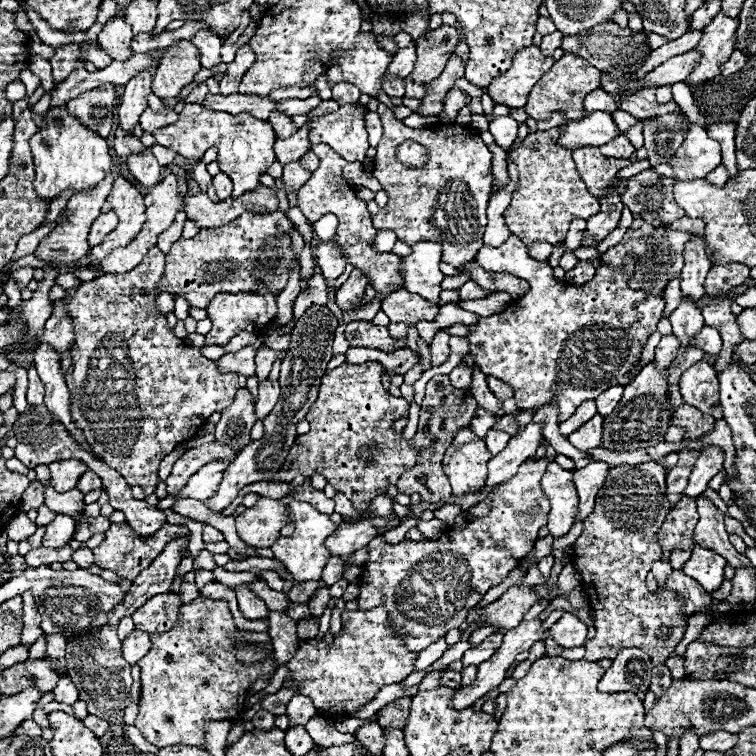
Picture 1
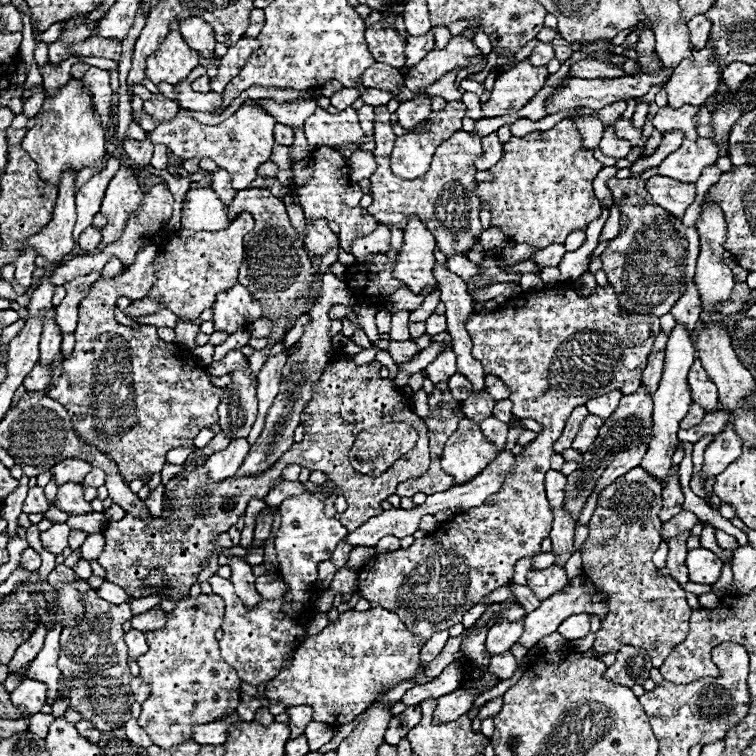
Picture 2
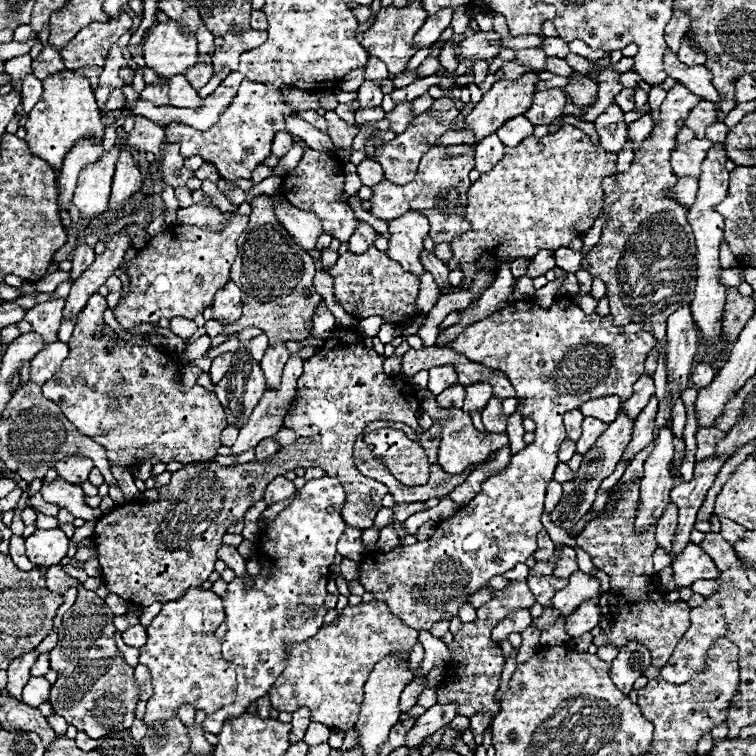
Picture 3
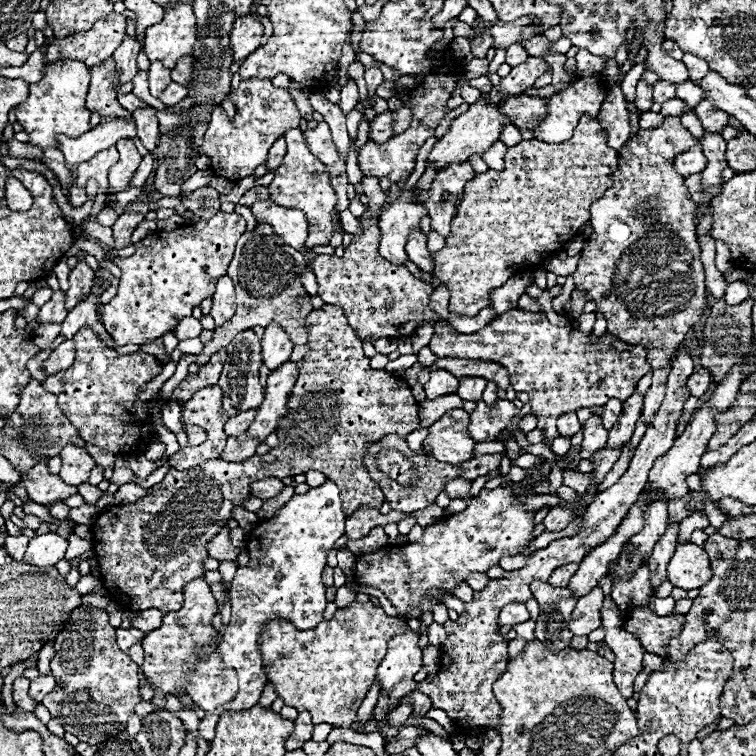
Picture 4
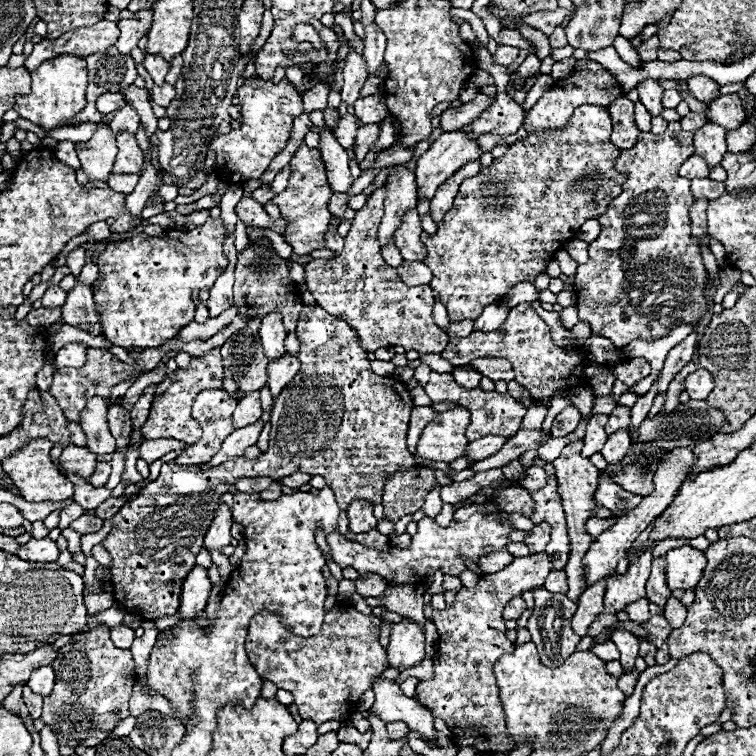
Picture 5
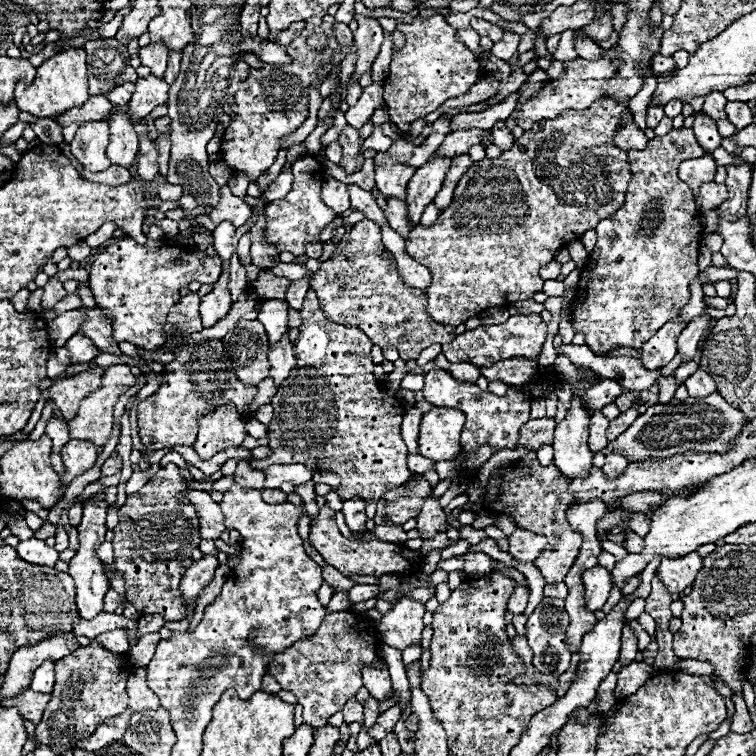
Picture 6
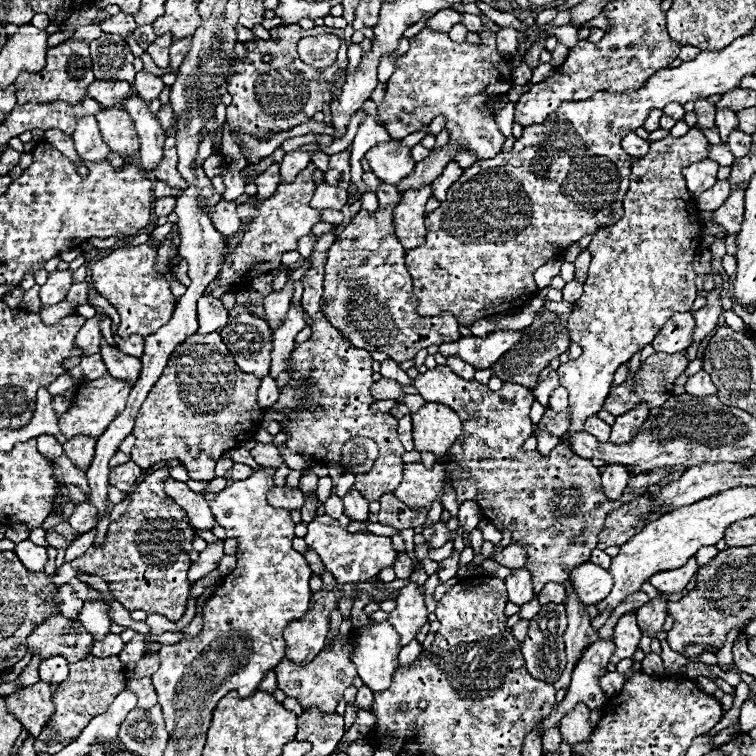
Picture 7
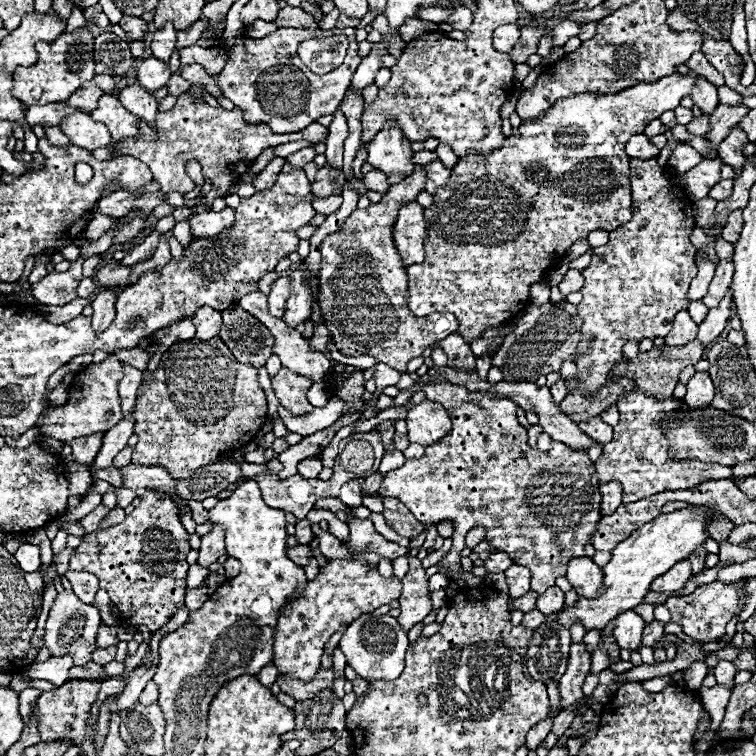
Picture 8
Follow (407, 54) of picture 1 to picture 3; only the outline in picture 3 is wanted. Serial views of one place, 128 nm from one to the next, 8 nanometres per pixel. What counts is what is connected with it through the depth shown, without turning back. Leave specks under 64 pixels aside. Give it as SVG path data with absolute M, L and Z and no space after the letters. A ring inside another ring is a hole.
M442 8L440 12L436 12L436 16L430 16L424 22L424 26L420 28L420 32L414 38L414 44L418 48L422 48L422 46L428 46L428 44L436 42L440 38L442 30L450 24L450 20L452 20L452 8Z

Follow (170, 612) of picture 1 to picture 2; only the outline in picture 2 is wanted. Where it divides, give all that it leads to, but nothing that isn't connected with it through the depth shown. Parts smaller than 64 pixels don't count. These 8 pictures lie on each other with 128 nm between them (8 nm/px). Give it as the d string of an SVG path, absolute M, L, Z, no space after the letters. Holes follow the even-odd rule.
M152 608L140 616L132 618L132 628L140 630L140 632L148 632L148 630L156 630L162 628L166 622L166 612L160 608Z

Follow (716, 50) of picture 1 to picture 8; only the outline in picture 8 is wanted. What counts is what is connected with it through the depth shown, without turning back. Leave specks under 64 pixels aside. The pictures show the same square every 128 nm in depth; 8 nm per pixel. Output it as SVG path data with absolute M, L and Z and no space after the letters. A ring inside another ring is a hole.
M632 160L630 162L630 186L632 186L632 220L622 224L620 228L610 232L610 242L606 246L594 248L590 264L582 270L582 276L586 284L582 286L582 302L576 306L578 316L584 320L582 324L582 340L580 340L580 360L578 366L578 378L566 380L570 392L576 390L588 390L596 392L606 382L608 372L616 362L622 358L622 348L630 340L644 340L644 338L656 338L666 336L672 328L672 320L676 312L688 308L688 286L692 278L696 276L698 268L694 264L696 248L690 244L688 236L694 230L694 212L692 202L686 198L682 186L678 184L676 176L658 166L658 160Z

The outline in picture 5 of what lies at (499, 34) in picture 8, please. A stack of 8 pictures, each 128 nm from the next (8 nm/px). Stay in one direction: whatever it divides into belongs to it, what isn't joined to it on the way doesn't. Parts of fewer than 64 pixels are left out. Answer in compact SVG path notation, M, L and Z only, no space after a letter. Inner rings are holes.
M498 46L498 50L494 52L494 62L502 66L510 66L516 58L518 58L518 50L512 46Z

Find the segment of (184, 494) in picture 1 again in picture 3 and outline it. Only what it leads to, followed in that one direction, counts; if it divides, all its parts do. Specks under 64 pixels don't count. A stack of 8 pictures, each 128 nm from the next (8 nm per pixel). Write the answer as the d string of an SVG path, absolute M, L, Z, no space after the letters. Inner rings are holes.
M320 300L316 312L314 312L313 318L313 330L310 334L310 337L319 338L325 340L330 335L330 330L332 326L336 326L334 322L334 316L330 314L330 310L326 308L326 302ZM290 356L284 372L280 388L266 388L260 404L252 412L252 416L246 420L246 424L240 428L238 440L232 446L232 454L240 454L246 450L256 448L260 440L272 438L284 422L284 404L290 404L296 394L296 380L302 374L302 358Z

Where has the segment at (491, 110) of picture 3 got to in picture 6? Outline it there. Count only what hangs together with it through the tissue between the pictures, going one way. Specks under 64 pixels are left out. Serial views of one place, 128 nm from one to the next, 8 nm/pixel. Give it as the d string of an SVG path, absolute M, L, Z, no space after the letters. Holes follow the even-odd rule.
M438 158L434 162L428 162L416 170L412 180L408 182L406 192L406 206L408 206L408 220L410 228L420 224L420 216L424 208L434 200L434 196L440 192L444 176L450 168L452 158Z

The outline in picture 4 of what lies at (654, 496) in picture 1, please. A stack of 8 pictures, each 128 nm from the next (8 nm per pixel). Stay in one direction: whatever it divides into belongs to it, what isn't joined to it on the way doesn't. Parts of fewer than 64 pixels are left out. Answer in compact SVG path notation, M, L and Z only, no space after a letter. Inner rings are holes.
M640 606L636 608L624 622L624 630L632 632L642 644L644 644L644 650L646 652L652 652L652 654L658 654L662 658L668 658L668 642L672 636L678 636L680 630L684 626L684 616L678 614L678 616L656 616L654 612L650 612L648 606Z

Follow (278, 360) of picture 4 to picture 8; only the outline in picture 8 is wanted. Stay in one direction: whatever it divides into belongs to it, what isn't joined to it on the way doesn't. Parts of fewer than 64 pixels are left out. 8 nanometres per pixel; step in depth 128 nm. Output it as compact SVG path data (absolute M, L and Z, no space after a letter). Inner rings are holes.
M278 278L272 286L272 292L268 294L268 308L274 318L284 316L288 296L290 296L290 278Z

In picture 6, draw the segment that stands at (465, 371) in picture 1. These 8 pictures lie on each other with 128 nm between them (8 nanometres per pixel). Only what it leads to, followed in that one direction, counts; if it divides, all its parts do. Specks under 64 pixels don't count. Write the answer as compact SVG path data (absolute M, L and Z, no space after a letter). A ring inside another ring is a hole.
M406 408L404 420L402 420L402 438L408 446L408 452L418 452L418 426L420 426L422 412L416 408Z

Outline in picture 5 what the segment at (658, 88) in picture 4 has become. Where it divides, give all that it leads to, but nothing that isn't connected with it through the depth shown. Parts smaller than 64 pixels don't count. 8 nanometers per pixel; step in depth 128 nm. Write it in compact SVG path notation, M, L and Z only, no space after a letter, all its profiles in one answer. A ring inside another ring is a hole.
M664 90L664 98L662 98L662 106L664 108L672 108L676 110L676 106L682 102L682 96L678 90Z

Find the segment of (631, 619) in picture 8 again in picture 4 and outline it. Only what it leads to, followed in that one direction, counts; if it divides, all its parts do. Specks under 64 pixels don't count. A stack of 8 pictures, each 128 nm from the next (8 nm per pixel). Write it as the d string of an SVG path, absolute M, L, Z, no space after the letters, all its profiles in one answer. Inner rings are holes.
M604 614L602 626L606 628L606 644L616 654L614 660L614 682L618 690L624 694L624 698L630 698L634 694L632 684L638 676L638 670L642 666L644 648L642 644L630 634L624 632L624 628L618 628L616 622L620 622L618 614Z

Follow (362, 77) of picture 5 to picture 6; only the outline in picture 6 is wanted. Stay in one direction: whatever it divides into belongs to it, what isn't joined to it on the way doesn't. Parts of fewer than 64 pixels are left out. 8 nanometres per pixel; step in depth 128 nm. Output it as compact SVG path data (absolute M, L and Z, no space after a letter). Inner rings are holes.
M354 14L354 20L358 22L358 28L354 30L354 40L358 46L358 62L356 62L354 80L358 80L360 74L366 72L370 68L372 60L378 56L384 34L382 34L382 28L376 18L370 18L364 14Z

